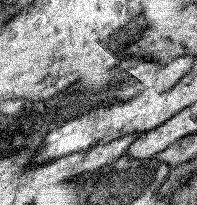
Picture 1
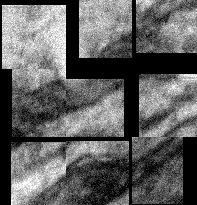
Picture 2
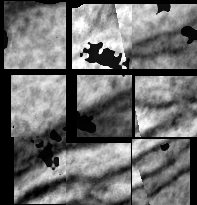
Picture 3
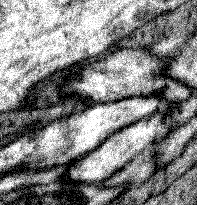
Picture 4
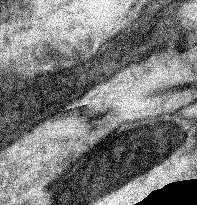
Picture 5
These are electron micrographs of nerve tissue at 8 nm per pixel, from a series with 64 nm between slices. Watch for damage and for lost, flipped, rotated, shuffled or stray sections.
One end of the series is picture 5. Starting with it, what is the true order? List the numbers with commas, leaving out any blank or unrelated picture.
5, 2, 1, 3, 4

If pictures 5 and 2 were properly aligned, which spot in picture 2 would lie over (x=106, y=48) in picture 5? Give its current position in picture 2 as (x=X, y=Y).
(x=116, y=47)

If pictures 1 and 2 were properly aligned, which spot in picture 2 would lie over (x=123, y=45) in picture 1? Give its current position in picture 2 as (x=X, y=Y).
(x=120, y=52)

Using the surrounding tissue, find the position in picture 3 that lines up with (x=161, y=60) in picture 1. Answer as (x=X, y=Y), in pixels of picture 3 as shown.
(x=163, y=97)

